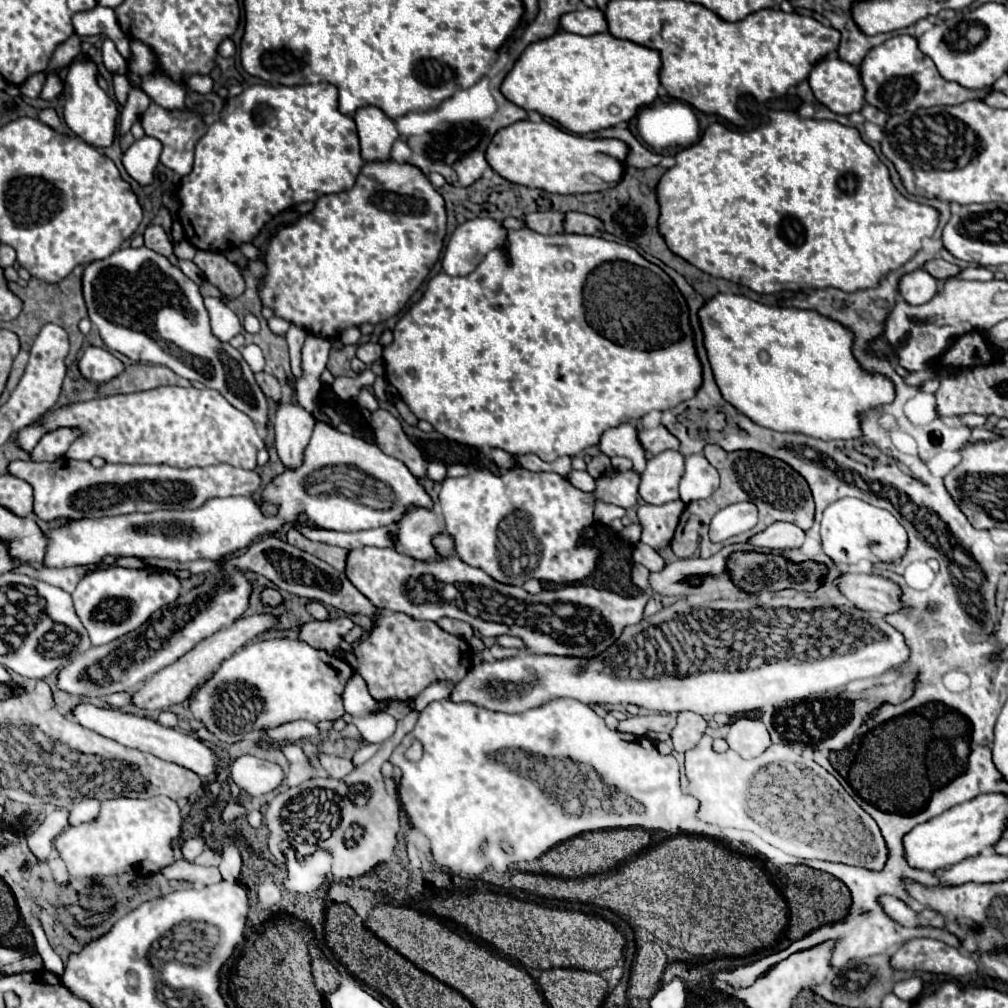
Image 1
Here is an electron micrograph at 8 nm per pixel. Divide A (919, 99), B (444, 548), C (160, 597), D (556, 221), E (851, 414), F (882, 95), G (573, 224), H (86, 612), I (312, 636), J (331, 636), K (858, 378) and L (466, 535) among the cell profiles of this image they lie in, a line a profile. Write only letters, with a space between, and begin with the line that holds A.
A F
B
C H
D
E K
G
I J
L

